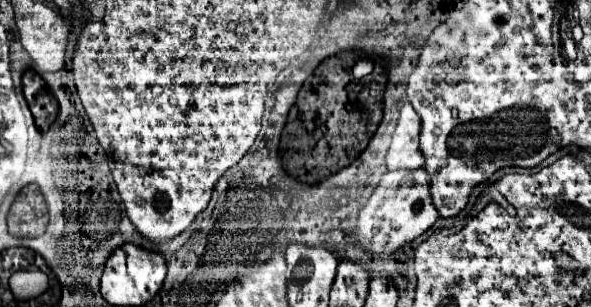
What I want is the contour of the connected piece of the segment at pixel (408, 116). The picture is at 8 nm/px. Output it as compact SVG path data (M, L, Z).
M410 103L400 111L400 119L392 137L392 145L386 155L388 169L420 169L424 167L424 155L420 151L420 117Z

